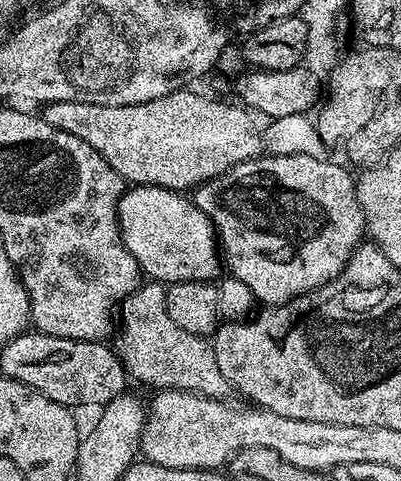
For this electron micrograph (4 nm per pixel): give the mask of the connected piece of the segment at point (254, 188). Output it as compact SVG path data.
M261 155L202 182L191 194L192 202L216 228L223 260L227 268L232 268L231 276L242 279L254 291L257 302L265 306L293 301L334 280L365 236L364 212L358 203L353 174L328 160L310 155Z

